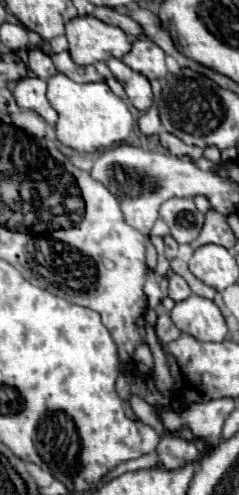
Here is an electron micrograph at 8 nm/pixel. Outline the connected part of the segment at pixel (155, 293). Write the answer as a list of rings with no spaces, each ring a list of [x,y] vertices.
[[[154,272],[148,274],[148,278],[146,278],[146,286],[144,286],[144,292],[146,292],[146,296],[148,296],[148,308],[156,308],[156,306],[162,302],[164,292],[160,290],[160,286],[158,286],[158,276],[156,276]]]

